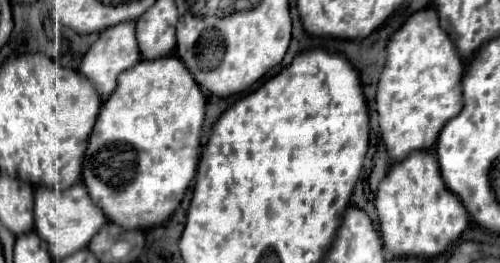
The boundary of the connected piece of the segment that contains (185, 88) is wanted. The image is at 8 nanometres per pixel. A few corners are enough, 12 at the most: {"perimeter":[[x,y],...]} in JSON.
{"perimeter":[[177,57],[121,73],[83,185],[109,223],[169,221],[205,101]]}

